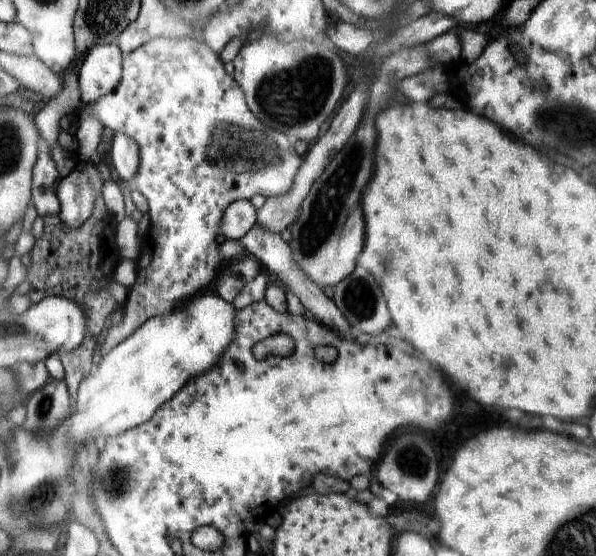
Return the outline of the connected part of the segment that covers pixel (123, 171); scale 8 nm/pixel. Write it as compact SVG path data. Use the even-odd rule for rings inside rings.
M117 133L113 138L111 156L120 180L126 183L131 191L136 189L134 180L140 165L139 149L136 142L126 134Z

